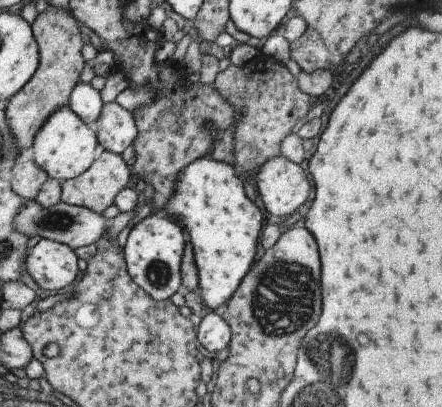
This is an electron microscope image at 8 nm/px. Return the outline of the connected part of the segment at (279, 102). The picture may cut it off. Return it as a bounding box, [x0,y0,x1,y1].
[211,54,310,175]

